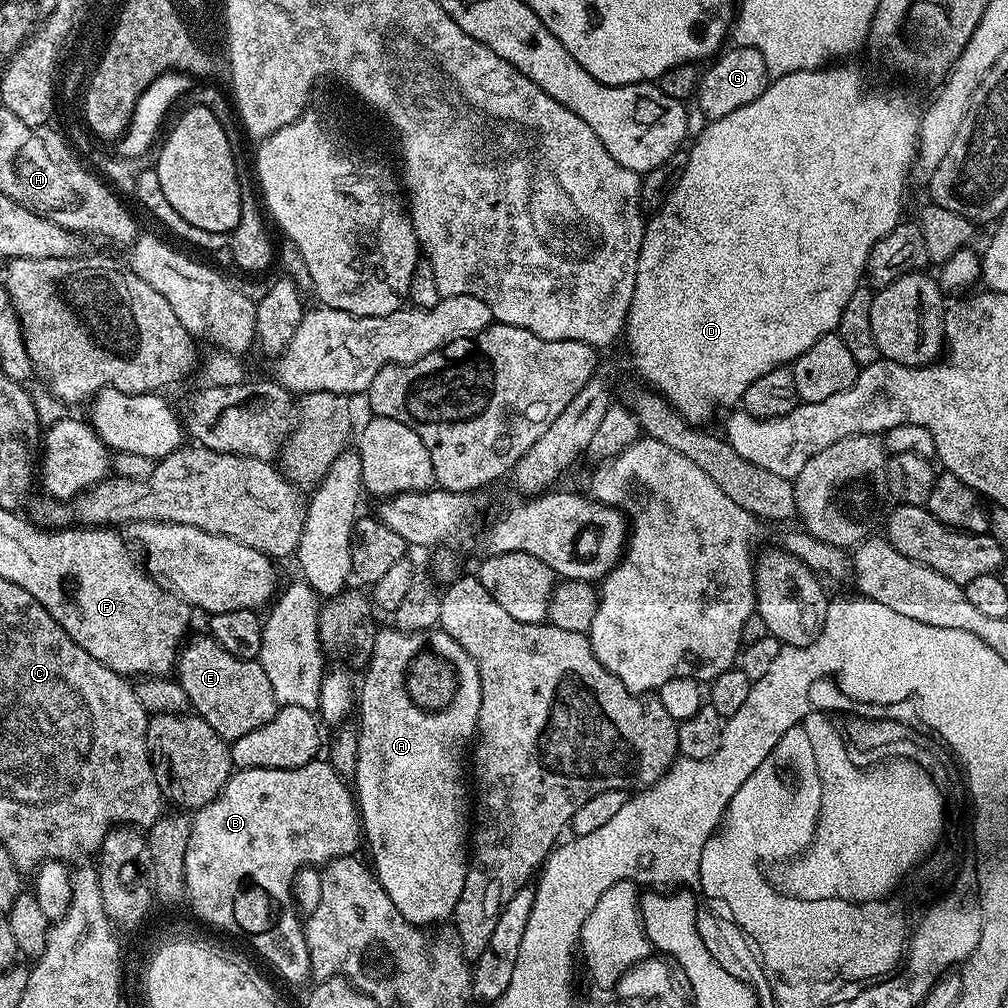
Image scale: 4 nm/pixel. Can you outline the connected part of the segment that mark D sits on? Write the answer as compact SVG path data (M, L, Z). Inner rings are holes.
M825 66L816 69L814 72L791 72L785 76L777 76L769 83L765 92L759 94L758 98L754 98L752 102L747 102L740 109L726 114L725 117L708 122L705 129L702 130L701 136L696 138L691 145L693 148L689 147L687 149L688 165L678 182L678 186L674 186L670 198L666 198L664 205L658 211L651 213L650 219L645 223L642 246L638 254L634 294L630 302L628 319L624 322L622 336L625 341L628 339L628 348L632 351L632 360L636 363L641 378L648 383L646 385L651 386L663 396L691 425L703 425L705 423L703 420L711 414L712 408L728 410L739 405L744 399L746 386L750 386L750 382L762 378L762 374L770 374L770 370L791 365L792 361L798 359L803 352L810 350L810 346L814 346L814 342L818 342L818 338L822 338L827 332L835 332L838 322L842 318L842 310L845 308L846 302L850 302L850 294L854 294L854 290L861 287L862 281L865 279L869 250L874 246L874 242L878 242L878 238L886 238L886 234L890 234L890 230L894 230L894 226L901 223L900 211L904 208L904 187L910 184L912 161L916 159L916 146L920 139L918 108L916 112L915 106L900 92L879 92L876 88L867 88L864 85L863 78L860 77L859 70L856 68L836 67L840 66Z

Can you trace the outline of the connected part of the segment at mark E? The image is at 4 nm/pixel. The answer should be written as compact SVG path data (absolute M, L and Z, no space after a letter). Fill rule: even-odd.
M211 634L203 635L193 635L181 647L174 669L175 679L186 690L191 711L229 742L258 730L258 726L266 726L278 707L266 670L262 670L259 660L239 660L234 654L226 654Z

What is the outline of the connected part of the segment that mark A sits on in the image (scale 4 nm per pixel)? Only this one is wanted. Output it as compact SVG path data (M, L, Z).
M395 626L381 627L376 633L374 650L363 669L364 681L358 684L358 714L360 710L360 728L358 727L358 754L356 755L356 775L354 777L354 795L360 810L362 836L366 848L372 851L371 867L380 884L386 890L390 902L411 924L436 926L453 915L456 903L462 894L462 886L466 882L466 874L470 863L470 788L464 785L466 780L466 753L478 732L480 707L482 706L482 686L478 666L450 634L439 627L430 628L427 632L401 632Z

